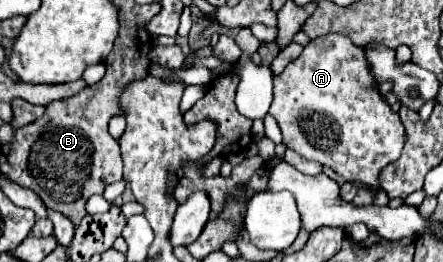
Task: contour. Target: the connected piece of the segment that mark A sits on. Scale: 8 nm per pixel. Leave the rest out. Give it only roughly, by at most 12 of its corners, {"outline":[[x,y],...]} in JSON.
{"outline":[[344,34],[276,76],[284,144],[362,182],[367,206],[406,134]]}

